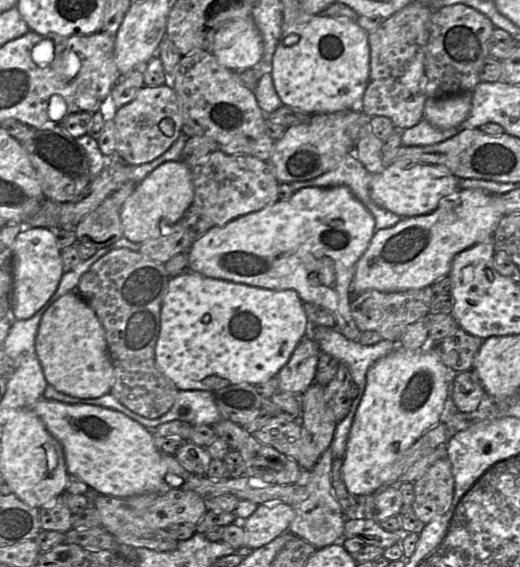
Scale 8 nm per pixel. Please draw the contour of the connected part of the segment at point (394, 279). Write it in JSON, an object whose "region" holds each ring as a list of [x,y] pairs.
{"region":[[[462,189],[446,196],[439,206],[428,214],[406,217],[392,227],[376,230],[366,251],[356,263],[352,299],[353,295],[371,289],[398,292],[431,286],[440,278],[449,275],[452,261],[458,253],[493,237],[502,217],[495,207],[493,194],[481,189]]]}

